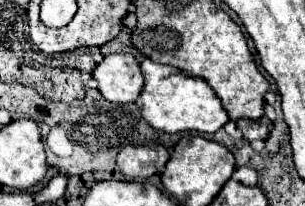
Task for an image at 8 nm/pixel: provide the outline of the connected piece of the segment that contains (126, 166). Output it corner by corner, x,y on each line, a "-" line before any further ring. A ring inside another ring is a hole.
126,145
118,153
118,167
128,179
148,179
158,173
170,153
164,145

